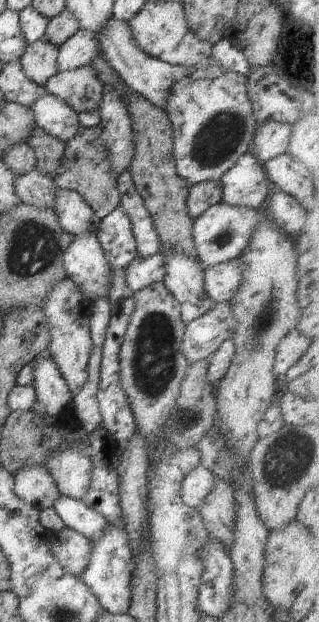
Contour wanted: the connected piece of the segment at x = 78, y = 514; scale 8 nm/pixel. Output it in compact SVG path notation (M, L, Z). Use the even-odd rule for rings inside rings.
M65 495L59 496L53 504L55 512L61 517L65 527L72 528L90 541L103 536L105 526L109 524L99 512L89 508L82 500Z

